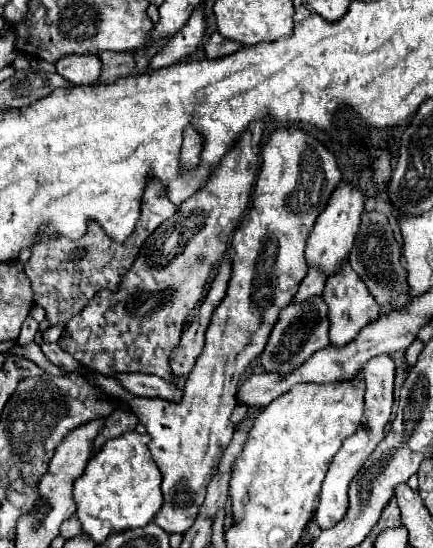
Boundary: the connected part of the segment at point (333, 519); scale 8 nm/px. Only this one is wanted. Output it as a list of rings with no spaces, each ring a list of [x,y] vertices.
[[[389,353],[377,355],[373,357],[361,371],[359,375],[355,375],[355,379],[351,381],[353,385],[363,383],[365,385],[365,413],[363,413],[363,421],[359,425],[359,429],[355,431],[355,435],[351,435],[341,451],[333,457],[329,473],[325,475],[325,481],[321,485],[321,493],[319,493],[319,505],[315,511],[315,523],[321,529],[333,527],[337,521],[341,521],[345,517],[347,511],[347,489],[351,479],[361,471],[361,465],[367,461],[369,453],[373,453],[373,449],[379,445],[379,441],[385,437],[385,425],[391,419],[391,405],[393,405],[393,381],[395,381],[395,361]]]

